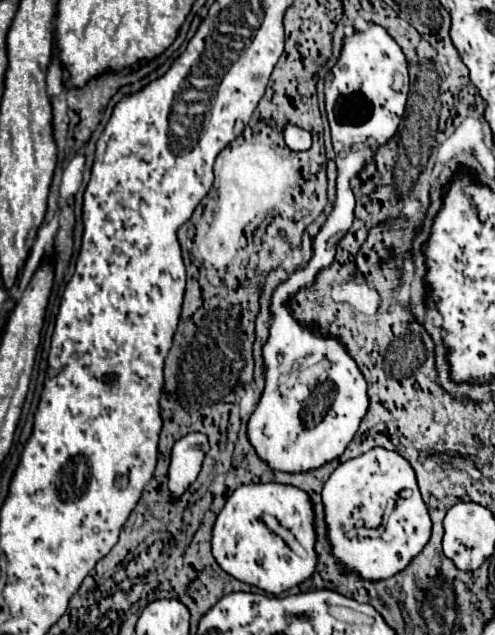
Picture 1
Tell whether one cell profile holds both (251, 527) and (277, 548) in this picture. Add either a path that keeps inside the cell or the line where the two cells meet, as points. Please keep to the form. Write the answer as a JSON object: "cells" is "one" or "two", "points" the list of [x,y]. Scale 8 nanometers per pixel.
{"cells":"one","points":[[261,542]]}

